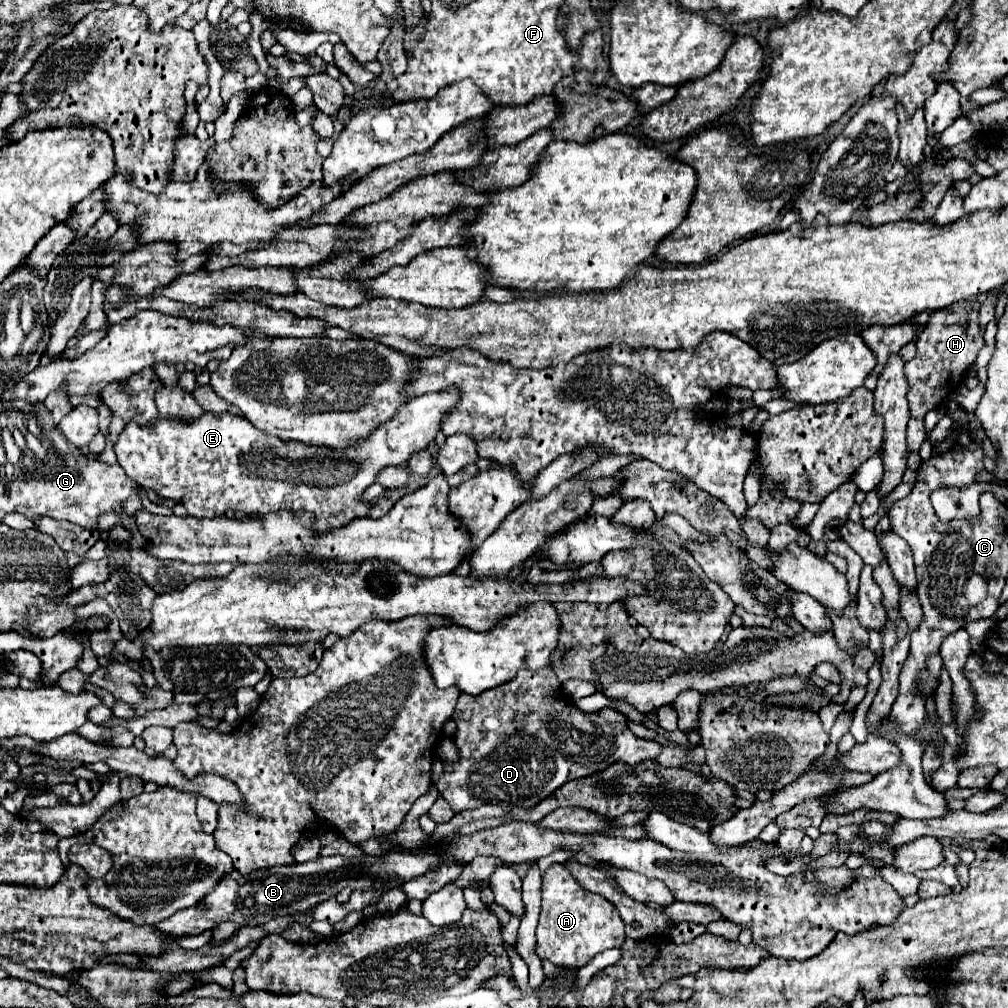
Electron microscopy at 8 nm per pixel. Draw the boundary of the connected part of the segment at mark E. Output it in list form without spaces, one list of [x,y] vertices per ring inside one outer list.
[[[456,386],[428,392],[418,398],[412,398],[406,406],[402,406],[392,420],[382,424],[374,436],[356,444],[356,448],[348,448],[346,452],[334,452],[328,448],[306,448],[304,444],[294,444],[292,440],[274,440],[274,436],[266,436],[250,420],[236,416],[232,412],[204,412],[200,418],[184,420],[184,418],[164,418],[158,416],[152,426],[140,426],[138,420],[142,414],[134,414],[134,418],[124,426],[114,442],[114,452],[118,464],[124,468],[126,476],[138,482],[142,488],[154,490],[162,498],[172,498],[186,506],[190,516],[196,518],[216,518],[226,516],[226,512],[246,514],[246,516],[264,516],[268,512],[288,510],[288,512],[314,512],[318,516],[318,524],[326,524],[326,516],[342,516],[342,520],[350,520],[350,516],[368,516],[370,506],[362,504],[358,498],[366,486],[376,482],[376,474],[384,466],[402,466],[408,456],[416,450],[428,448],[442,428],[444,416],[448,416],[456,404],[460,402],[460,392]]]

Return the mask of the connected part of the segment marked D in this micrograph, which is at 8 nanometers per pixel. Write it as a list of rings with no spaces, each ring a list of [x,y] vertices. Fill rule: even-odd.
[[[548,668],[546,672],[520,672],[514,680],[506,682],[506,684],[500,684],[496,688],[490,688],[478,696],[470,696],[470,694],[460,694],[458,698],[458,704],[456,704],[456,710],[454,710],[454,716],[456,720],[456,734],[454,734],[454,742],[458,744],[460,748],[460,756],[462,760],[458,764],[444,764],[444,774],[440,776],[440,780],[436,782],[442,798],[446,798],[446,802],[454,808],[454,812],[462,812],[462,810],[470,810],[470,808],[478,808],[482,804],[498,804],[498,806],[522,806],[522,808],[532,808],[536,806],[538,802],[542,802],[546,796],[550,796],[562,782],[560,780],[576,780],[576,778],[582,778],[582,776],[590,776],[594,772],[600,772],[602,768],[606,768],[606,764],[612,764],[614,760],[626,760],[628,764],[636,764],[636,762],[642,762],[646,758],[656,758],[660,756],[662,752],[662,744],[654,742],[654,740],[642,740],[638,736],[634,736],[634,732],[628,728],[626,724],[626,718],[624,714],[620,714],[618,710],[614,708],[602,708],[600,712],[590,712],[590,714],[584,714],[582,710],[578,710],[572,702],[568,704],[566,696],[564,696],[564,690],[554,674],[552,668]]]

